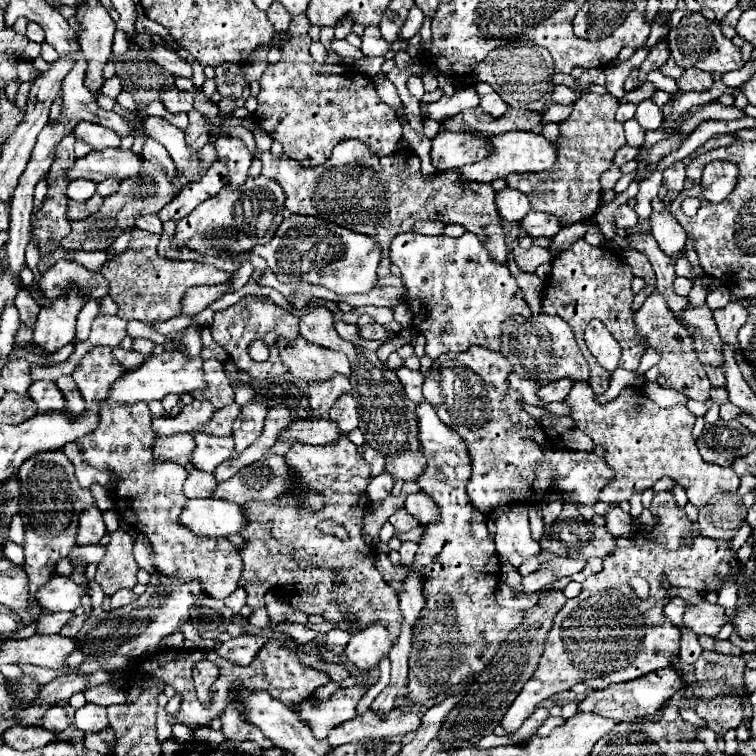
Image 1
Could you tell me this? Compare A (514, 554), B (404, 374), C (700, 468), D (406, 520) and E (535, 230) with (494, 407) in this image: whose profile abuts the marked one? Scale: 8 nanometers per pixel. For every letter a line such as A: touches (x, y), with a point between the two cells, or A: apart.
A: touches (508, 504)
B: touches (421, 389)
C: touches (612, 480)
D: apart
E: apart

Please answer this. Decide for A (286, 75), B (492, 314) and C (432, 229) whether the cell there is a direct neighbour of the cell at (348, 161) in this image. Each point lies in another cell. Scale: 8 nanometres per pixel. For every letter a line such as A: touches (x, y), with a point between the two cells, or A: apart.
A: touches (366, 145)
B: touches (485, 246)
C: touches (428, 220)

